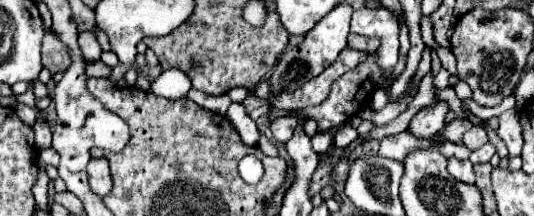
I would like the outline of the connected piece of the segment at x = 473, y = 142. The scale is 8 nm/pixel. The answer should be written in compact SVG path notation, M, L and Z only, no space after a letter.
M472 127L470 131L466 131L466 133L462 135L462 143L464 143L470 151L482 147L486 141L488 141L488 135L486 135L486 129L484 129L484 127Z

